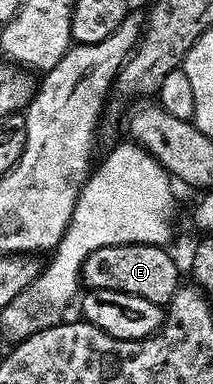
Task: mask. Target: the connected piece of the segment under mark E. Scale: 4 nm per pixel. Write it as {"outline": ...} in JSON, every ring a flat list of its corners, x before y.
{"outline":[[114,245,101,247,89,255,83,268,82,284,88,290,121,291,125,295,137,295,137,299,149,299,149,303,170,306,181,287,179,265,167,254,162,245]]}

